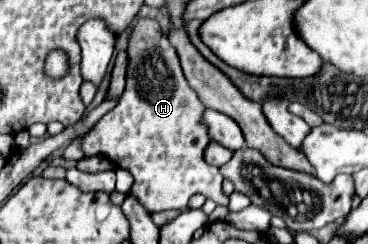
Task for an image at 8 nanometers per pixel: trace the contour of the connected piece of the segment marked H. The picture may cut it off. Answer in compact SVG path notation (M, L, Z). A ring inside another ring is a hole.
M136 19L128 43L128 79L120 103L106 113L94 129L82 137L84 157L106 155L114 165L132 173L134 195L148 211L182 209L196 193L228 207L222 191L222 173L204 161L204 149L212 141L204 123L204 103L188 85L176 49L160 33L154 19Z

